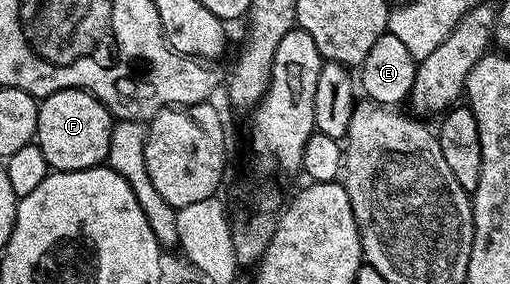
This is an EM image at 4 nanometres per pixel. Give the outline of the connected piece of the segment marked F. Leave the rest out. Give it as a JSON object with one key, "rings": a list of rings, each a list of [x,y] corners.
{"rings":[[[61,89],[44,98],[37,107],[35,143],[46,155],[62,153],[74,157],[81,167],[97,167],[108,158],[114,118],[105,104],[85,89]]]}

